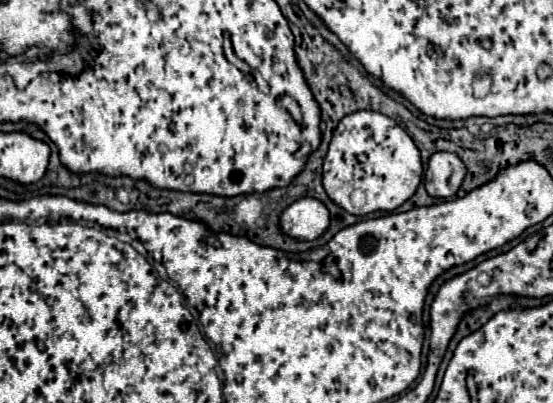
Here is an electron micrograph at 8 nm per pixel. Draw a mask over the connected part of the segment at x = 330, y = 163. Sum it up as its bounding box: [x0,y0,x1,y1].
[324,110,422,216]

